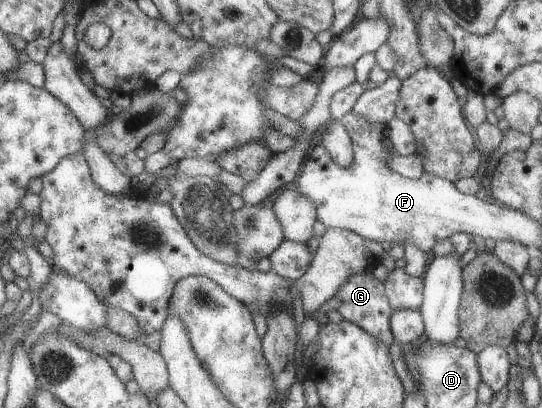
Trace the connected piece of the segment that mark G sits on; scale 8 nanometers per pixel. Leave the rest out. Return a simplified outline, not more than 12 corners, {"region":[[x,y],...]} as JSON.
{"region":[[369,269],[349,273],[336,310],[387,346],[393,309]]}

